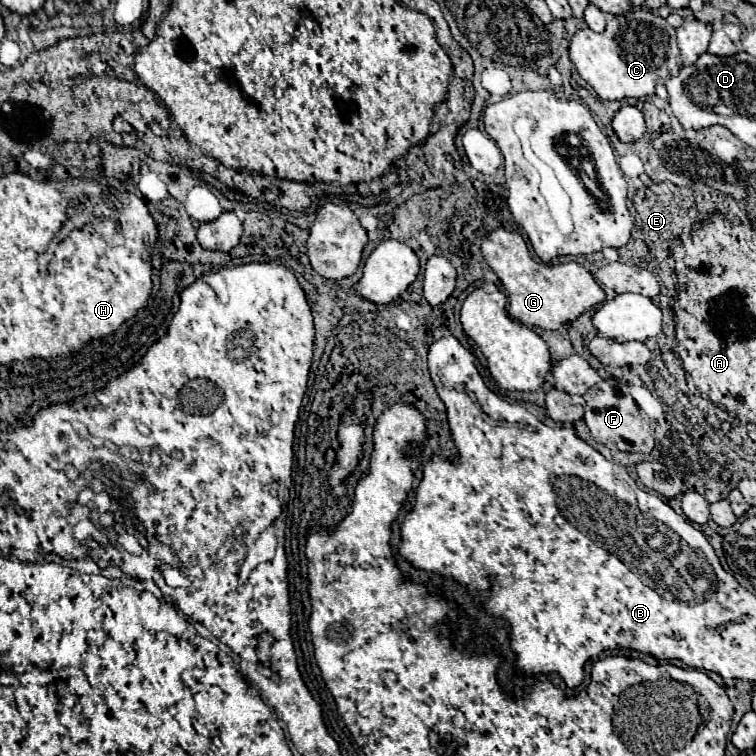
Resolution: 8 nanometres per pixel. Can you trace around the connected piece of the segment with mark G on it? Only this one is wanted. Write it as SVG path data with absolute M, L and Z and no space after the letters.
M493 229L483 239L481 253L487 265L501 279L509 297L509 315L519 323L535 325L541 329L559 329L567 321L575 321L581 313L595 309L605 299L605 291L583 265L575 261L555 265L533 261L527 243L517 231Z

